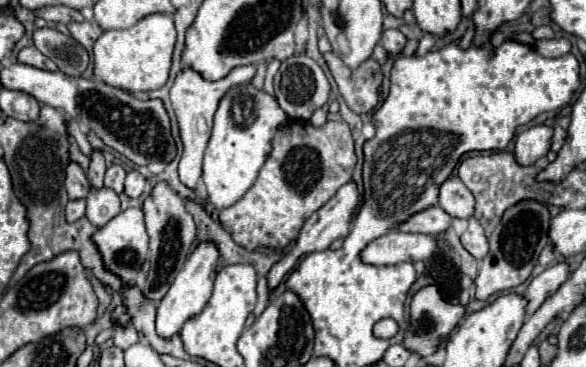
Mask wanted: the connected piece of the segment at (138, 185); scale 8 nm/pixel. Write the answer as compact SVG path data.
M130 171L128 175L126 175L126 183L124 183L124 193L128 195L128 197L140 197L142 193L144 193L144 189L146 189L146 179L144 179L144 175L140 175L138 171Z

